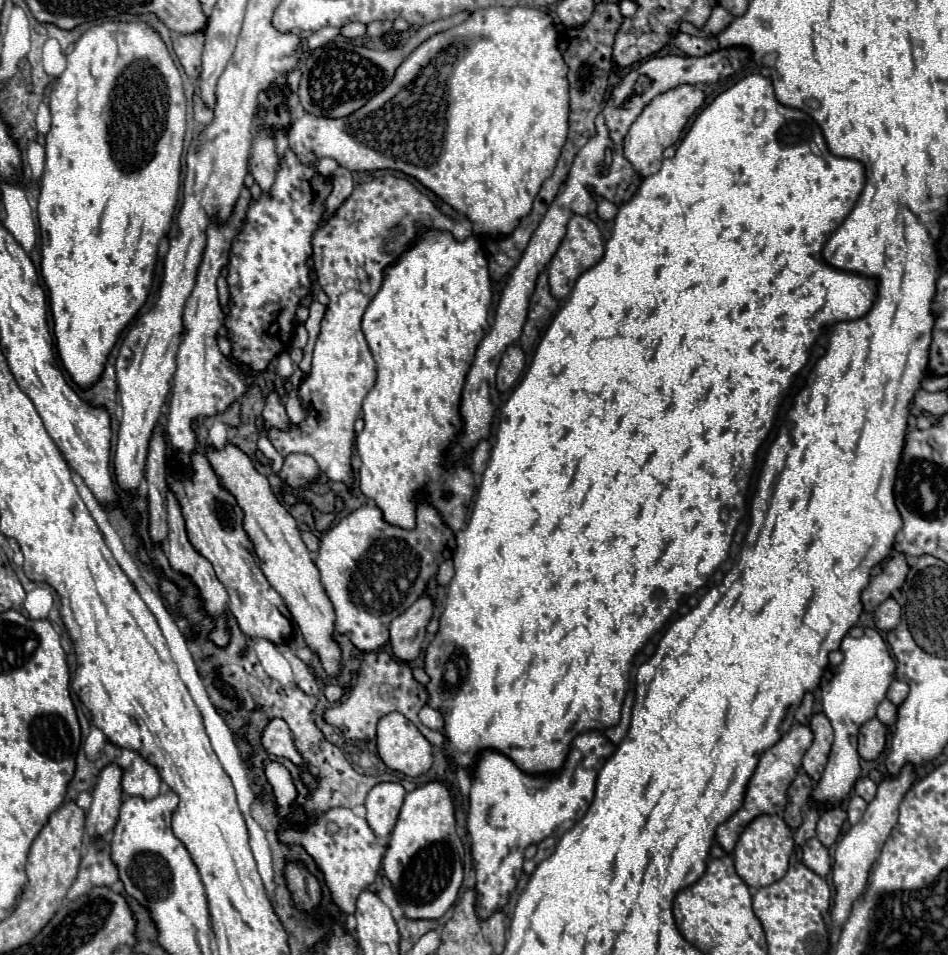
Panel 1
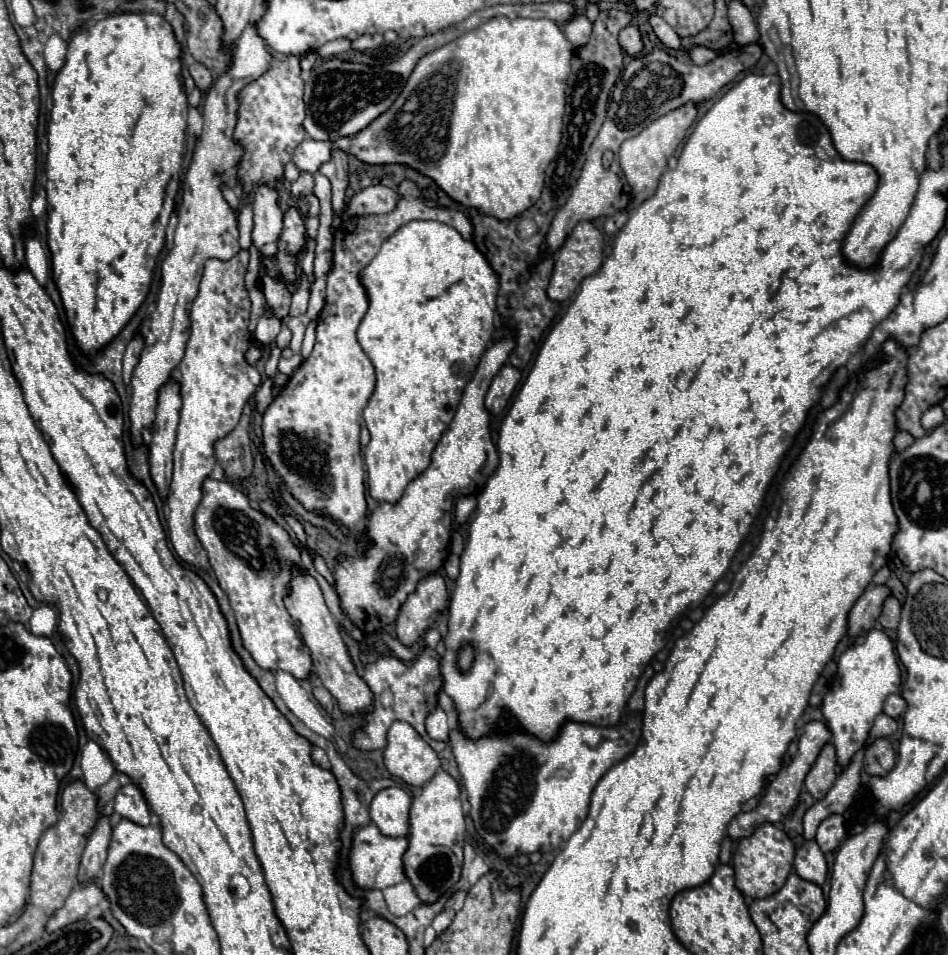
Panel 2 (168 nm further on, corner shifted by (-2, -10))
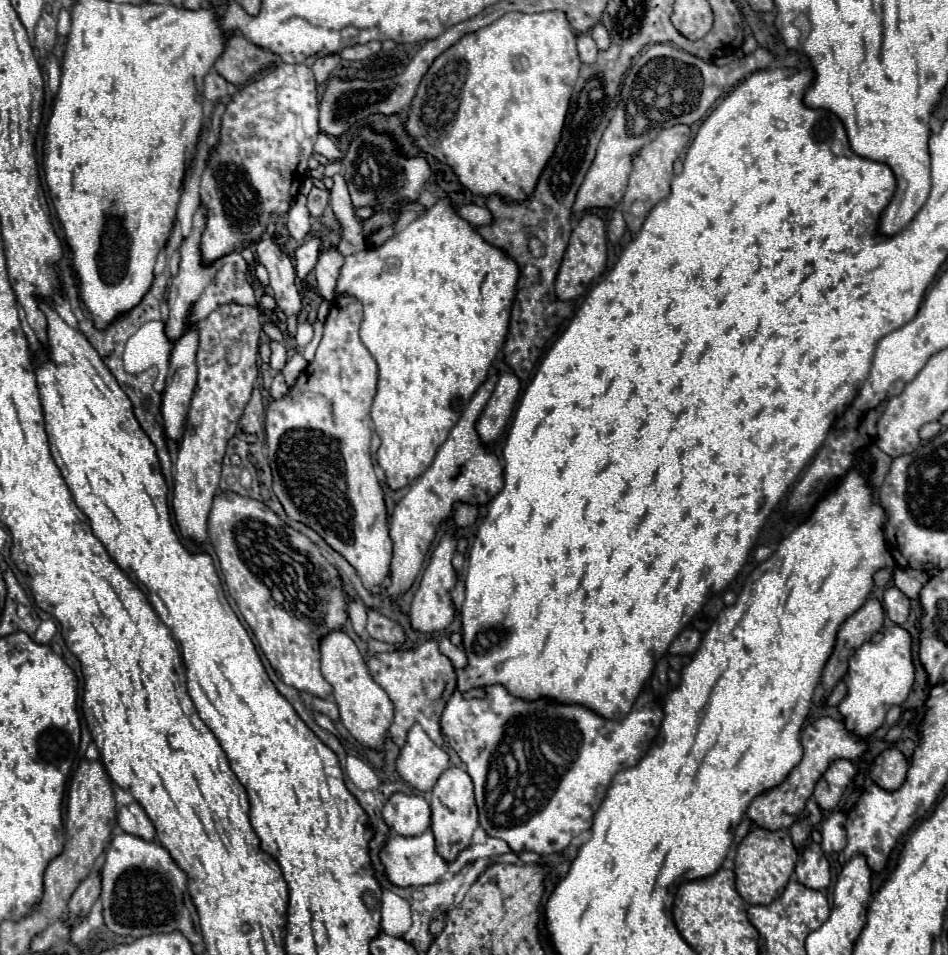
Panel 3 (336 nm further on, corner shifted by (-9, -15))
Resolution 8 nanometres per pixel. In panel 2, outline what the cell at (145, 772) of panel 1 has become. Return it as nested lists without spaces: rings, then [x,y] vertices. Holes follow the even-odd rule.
[[[127,784],[117,792],[115,812],[121,818],[127,818],[127,820],[131,820],[131,822],[135,822],[139,826],[149,826],[149,822],[151,822],[149,806],[147,806],[139,786],[135,786],[135,784]]]

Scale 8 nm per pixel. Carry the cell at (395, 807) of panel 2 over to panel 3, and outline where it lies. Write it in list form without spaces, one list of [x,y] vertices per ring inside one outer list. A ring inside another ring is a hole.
[[[394,793],[384,805],[382,817],[396,835],[416,837],[430,825],[430,805],[420,795]]]

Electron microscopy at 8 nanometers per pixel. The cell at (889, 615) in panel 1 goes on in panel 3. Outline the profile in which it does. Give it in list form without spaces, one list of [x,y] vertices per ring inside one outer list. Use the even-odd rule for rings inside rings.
[[[890,587],[884,591],[884,605],[886,605],[886,615],[896,625],[902,625],[908,619],[910,599],[902,591],[898,591],[896,587]]]

